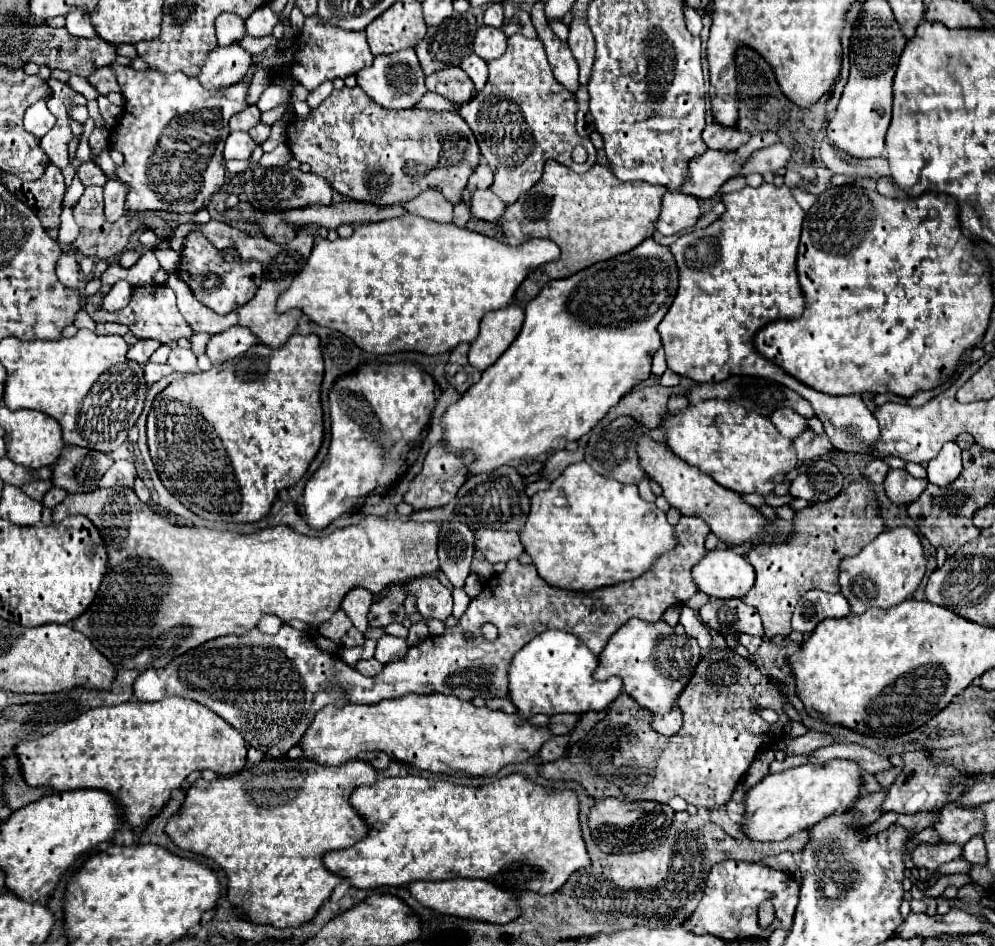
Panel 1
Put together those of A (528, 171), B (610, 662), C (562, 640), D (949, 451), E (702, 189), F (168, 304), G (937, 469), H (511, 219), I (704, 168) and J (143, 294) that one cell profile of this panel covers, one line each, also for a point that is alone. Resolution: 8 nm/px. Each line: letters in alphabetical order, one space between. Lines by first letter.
A
B
C
D G
E I
F J
H

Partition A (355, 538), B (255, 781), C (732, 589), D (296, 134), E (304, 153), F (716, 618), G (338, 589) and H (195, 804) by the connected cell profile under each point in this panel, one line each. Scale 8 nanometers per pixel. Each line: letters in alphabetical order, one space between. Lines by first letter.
A G
B H
C
D E
F

